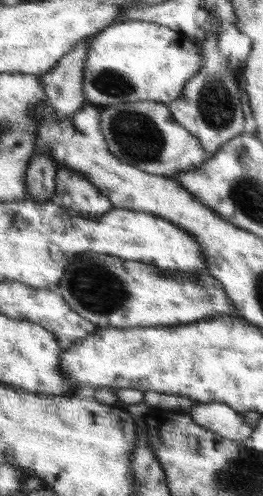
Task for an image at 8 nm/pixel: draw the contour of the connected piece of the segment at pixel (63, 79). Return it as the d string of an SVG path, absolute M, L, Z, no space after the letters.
M95 33L85 37L59 59L58 65L39 77L47 102L61 118L69 118L88 103L83 94L83 69L90 40L97 35L98 33Z

